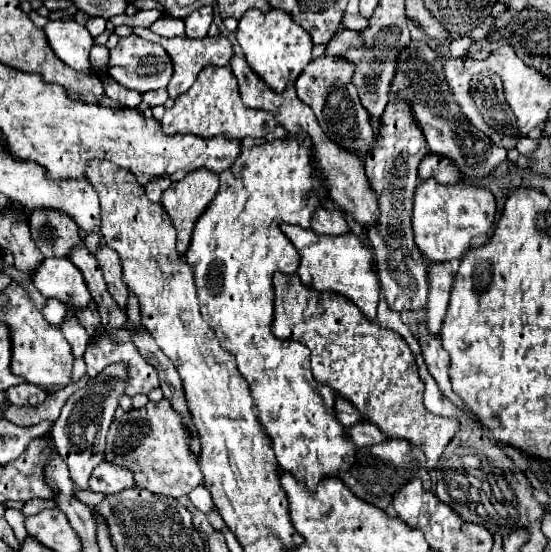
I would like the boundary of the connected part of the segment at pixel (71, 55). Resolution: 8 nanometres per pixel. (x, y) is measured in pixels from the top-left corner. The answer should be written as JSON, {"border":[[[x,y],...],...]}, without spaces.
{"border":[[[53,20],[45,28],[49,46],[57,54],[59,60],[63,60],[67,66],[71,66],[77,72],[91,72],[93,64],[89,58],[93,36],[89,30],[77,22],[61,22]]]}

